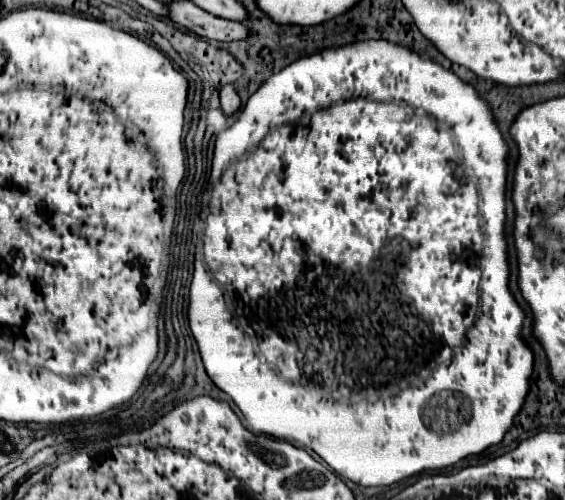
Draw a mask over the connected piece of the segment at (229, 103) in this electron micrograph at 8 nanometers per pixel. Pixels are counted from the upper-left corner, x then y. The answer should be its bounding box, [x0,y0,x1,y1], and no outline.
[220,85,242,115]

